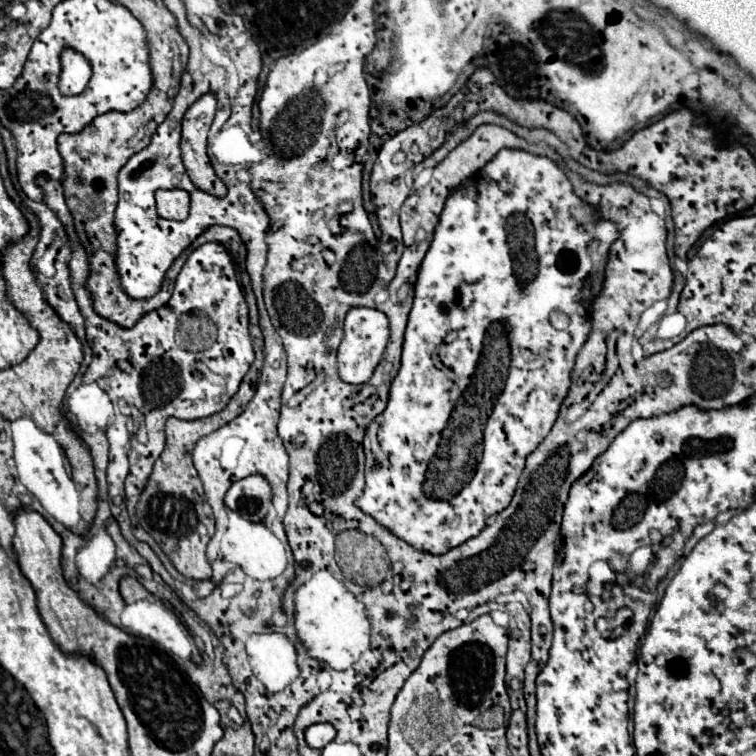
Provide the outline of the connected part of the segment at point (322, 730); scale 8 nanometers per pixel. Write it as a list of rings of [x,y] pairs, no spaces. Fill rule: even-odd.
[[[317,723],[305,731],[305,741],[313,749],[323,749],[327,743],[331,743],[335,739],[335,735],[337,735],[337,731],[333,729],[333,725]]]

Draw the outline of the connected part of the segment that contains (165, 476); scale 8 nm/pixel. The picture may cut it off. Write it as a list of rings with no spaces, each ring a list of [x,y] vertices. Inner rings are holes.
[[[257,323],[249,325],[249,335],[251,335],[253,349],[255,349],[255,361],[253,361],[249,373],[245,375],[245,379],[241,381],[237,395],[229,401],[229,405],[223,411],[219,411],[211,417],[195,419],[195,421],[181,421],[175,417],[167,419],[165,451],[155,461],[153,473],[151,473],[151,477],[141,493],[141,499],[137,503],[139,525],[159,543],[159,547],[165,551],[165,555],[171,559],[171,563],[175,565],[175,569],[181,575],[185,575],[189,579],[197,579],[197,581],[211,579],[211,565],[207,561],[205,547],[215,531],[215,521],[213,521],[213,511],[205,499],[201,479],[193,467],[191,451],[201,437],[217,431],[219,427],[227,425],[237,415],[241,415],[245,411],[247,403],[251,401],[251,397],[255,395],[257,379],[259,379],[261,367],[263,367],[263,335],[261,335],[261,329]]]

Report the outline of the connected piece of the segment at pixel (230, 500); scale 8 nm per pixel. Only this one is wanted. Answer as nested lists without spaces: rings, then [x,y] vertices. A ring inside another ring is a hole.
[[[261,475],[235,481],[225,497],[225,505],[249,521],[261,521],[269,511],[269,503],[271,489]]]

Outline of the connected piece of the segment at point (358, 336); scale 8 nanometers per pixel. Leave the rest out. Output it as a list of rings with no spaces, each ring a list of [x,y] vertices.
[[[355,307],[347,313],[345,317],[345,335],[339,345],[339,377],[345,383],[361,385],[367,383],[375,371],[375,367],[381,361],[381,355],[385,351],[387,339],[389,339],[389,323],[385,313],[377,309],[367,309],[367,307]]]

